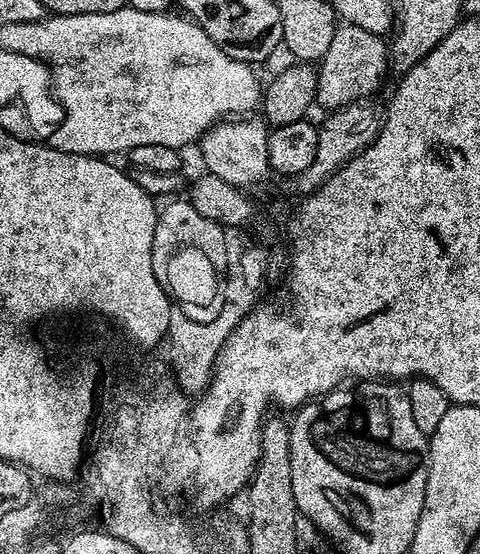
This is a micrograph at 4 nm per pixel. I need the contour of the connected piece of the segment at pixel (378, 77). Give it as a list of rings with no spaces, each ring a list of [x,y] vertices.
[[[341,24],[336,30],[324,58],[318,62],[316,105],[335,111],[347,105],[367,102],[380,89],[390,66],[390,49],[379,33],[362,31],[362,27]]]

